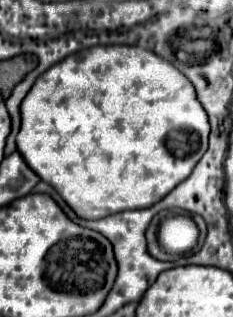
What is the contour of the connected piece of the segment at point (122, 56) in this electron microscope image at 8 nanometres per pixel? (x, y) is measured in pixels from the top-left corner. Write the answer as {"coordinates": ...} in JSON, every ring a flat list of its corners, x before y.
{"coordinates":[[98,45,92,49,82,49,80,53,68,55,64,61,56,63,54,67,50,67,46,73,42,73,36,79,36,83,24,97,20,111,22,111,22,127,16,137,20,155,24,157,28,167,32,167,42,177,42,181,50,183,62,195,62,199,74,209,74,213,82,219,102,219,102,217,114,215,118,211,152,207,192,173,192,169,196,167,196,163,202,159,202,155,208,149,208,133,210,133,208,115,196,97,194,85,172,63,168,63,160,55,156,55,148,49,142,49,142,47,128,47,128,45,104,45,102,47,102,45]]}

